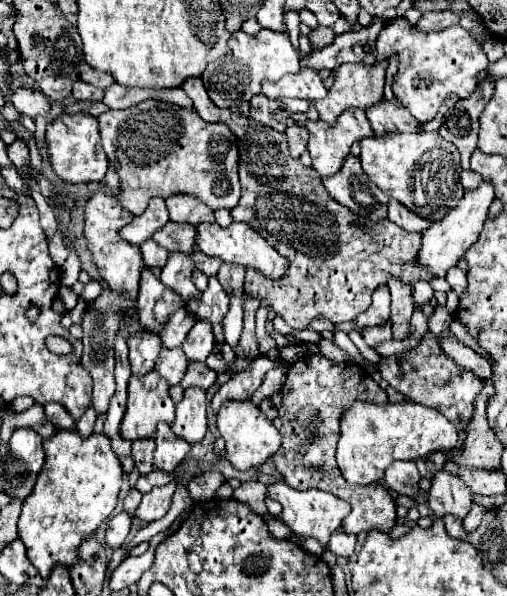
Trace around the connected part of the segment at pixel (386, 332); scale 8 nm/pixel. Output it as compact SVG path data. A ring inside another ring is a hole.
M386 321L386 323L382 323L382 325L376 325L374 329L362 329L362 337L364 337L364 341L366 341L372 349L376 349L376 345L394 339L394 335L392 335L392 325L390 325L390 321Z

